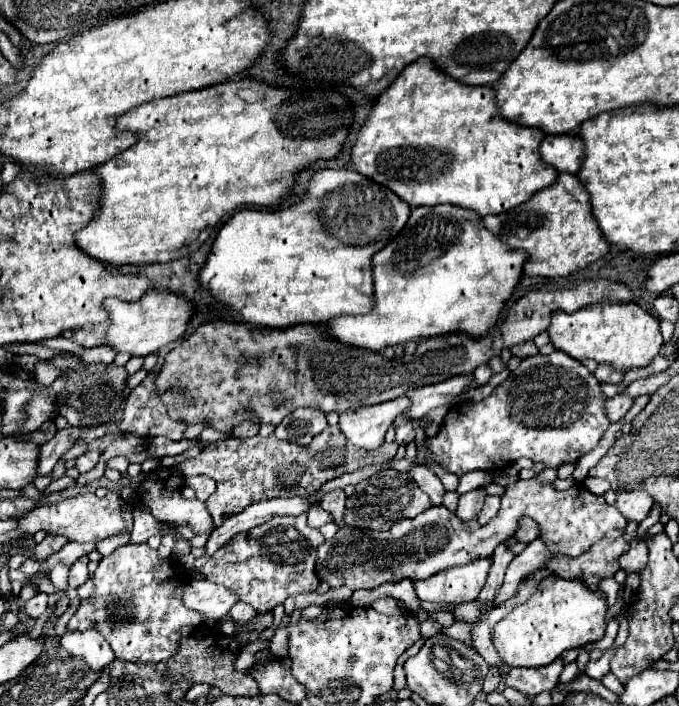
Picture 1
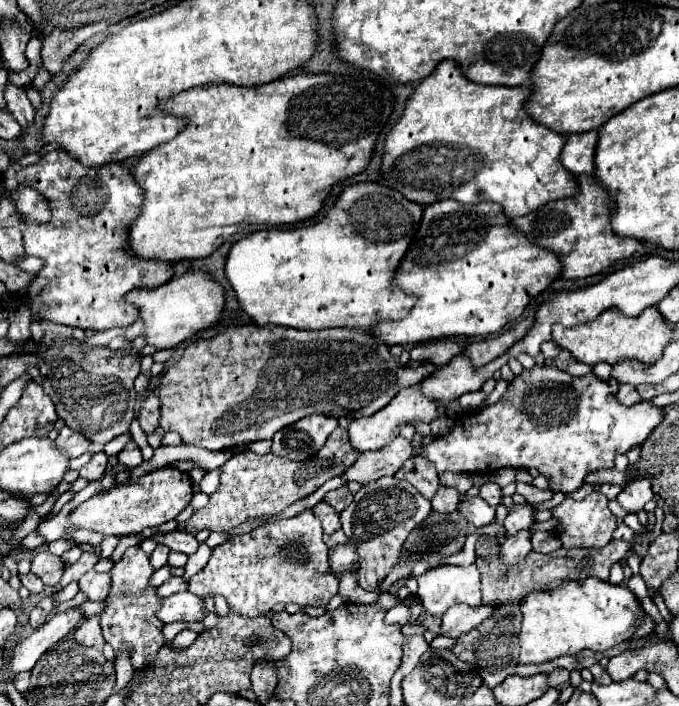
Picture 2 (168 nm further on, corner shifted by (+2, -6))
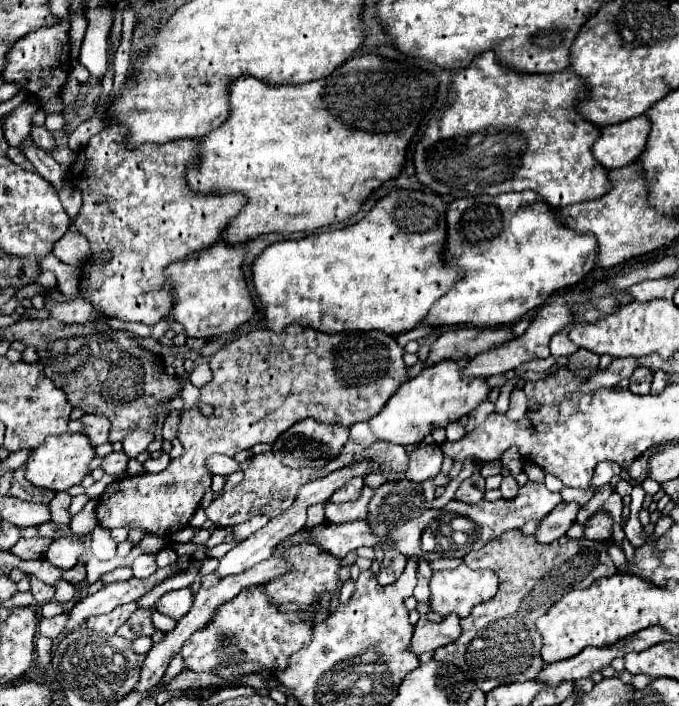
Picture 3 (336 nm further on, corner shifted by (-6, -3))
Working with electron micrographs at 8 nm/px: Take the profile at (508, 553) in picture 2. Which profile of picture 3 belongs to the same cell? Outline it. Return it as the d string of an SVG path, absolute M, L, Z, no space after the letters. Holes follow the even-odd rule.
M569 502L569 504L559 504L549 516L545 516L539 524L539 530L535 532L537 540L547 544L547 542L553 542L561 536L565 536L565 532L575 524L575 518L577 518L577 512L579 512L579 504L577 502Z

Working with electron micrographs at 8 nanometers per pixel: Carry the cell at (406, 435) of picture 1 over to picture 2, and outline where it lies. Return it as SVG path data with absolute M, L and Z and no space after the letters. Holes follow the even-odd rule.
M395 437L383 451L373 451L373 453L361 453L357 463L349 467L343 473L343 479L347 481L359 481L363 485L381 479L385 475L395 475L399 467L413 455L411 443L403 437Z

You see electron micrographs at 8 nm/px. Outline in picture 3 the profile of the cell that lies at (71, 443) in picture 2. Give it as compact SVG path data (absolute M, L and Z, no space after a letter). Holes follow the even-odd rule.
M85 414L81 420L85 424L83 432L89 436L89 440L91 440L93 446L99 446L99 444L107 442L107 436L109 436L109 430L111 430L111 422L105 416Z

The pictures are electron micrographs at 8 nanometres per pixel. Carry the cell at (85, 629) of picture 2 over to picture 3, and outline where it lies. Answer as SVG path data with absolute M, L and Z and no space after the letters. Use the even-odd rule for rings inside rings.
M129 602L129 604L123 604L119 608L115 608L113 612L109 614L101 614L101 616L89 616L87 618L87 626L91 630L101 630L101 632L107 632L107 634L115 634L125 622L127 618L137 610L137 604L135 602Z

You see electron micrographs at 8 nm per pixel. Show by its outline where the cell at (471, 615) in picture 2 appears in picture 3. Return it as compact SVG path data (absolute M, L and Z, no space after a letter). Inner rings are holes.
M449 614L441 622L431 622L427 616L421 616L415 624L415 634L411 638L409 650L419 656L423 652L433 652L439 646L451 644L459 636L459 616Z

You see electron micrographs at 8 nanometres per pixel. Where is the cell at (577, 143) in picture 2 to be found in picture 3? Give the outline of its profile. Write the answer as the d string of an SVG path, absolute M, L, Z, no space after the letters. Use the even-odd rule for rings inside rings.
M647 116L635 120L625 120L623 124L613 124L601 128L601 136L593 146L593 154L605 168L623 168L643 154L647 138L651 132L651 122Z

